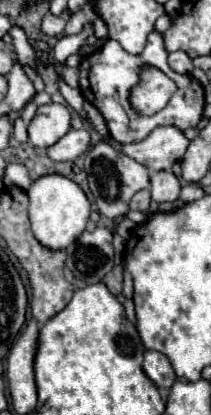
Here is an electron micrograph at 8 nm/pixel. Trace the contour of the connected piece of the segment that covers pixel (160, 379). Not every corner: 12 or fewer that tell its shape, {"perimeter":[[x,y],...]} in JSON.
{"perimeter":[[148,350],[144,372],[158,388],[176,382],[170,360]]}

